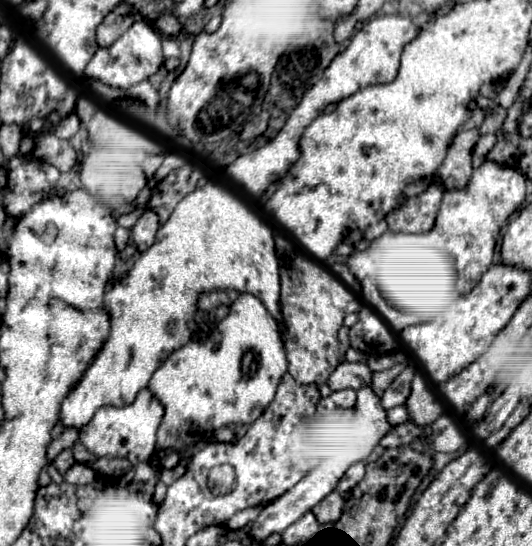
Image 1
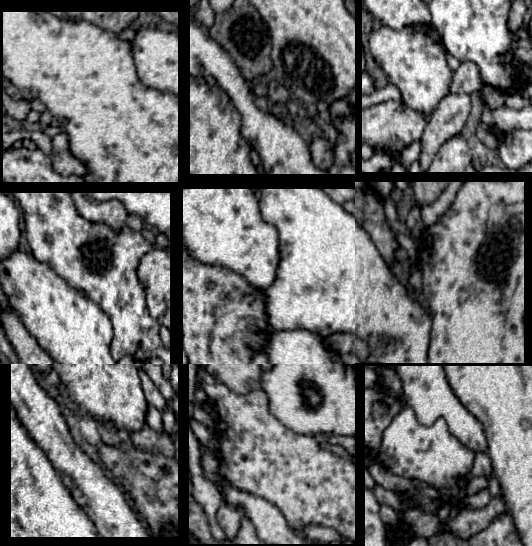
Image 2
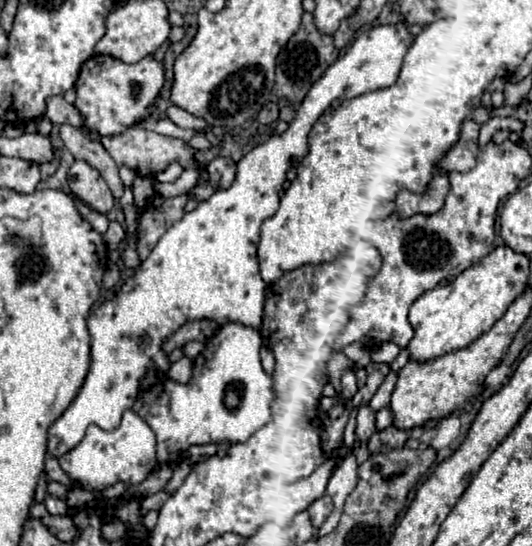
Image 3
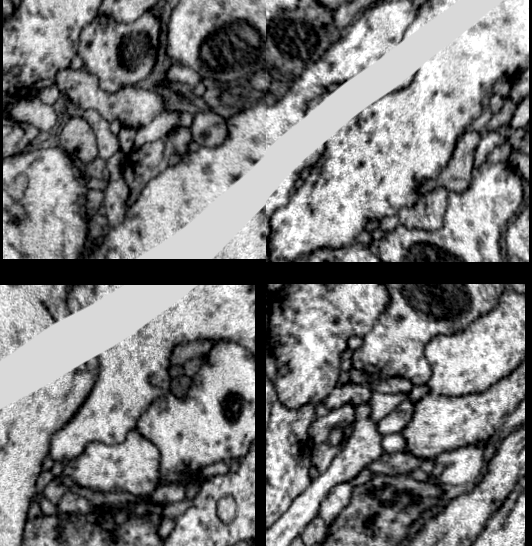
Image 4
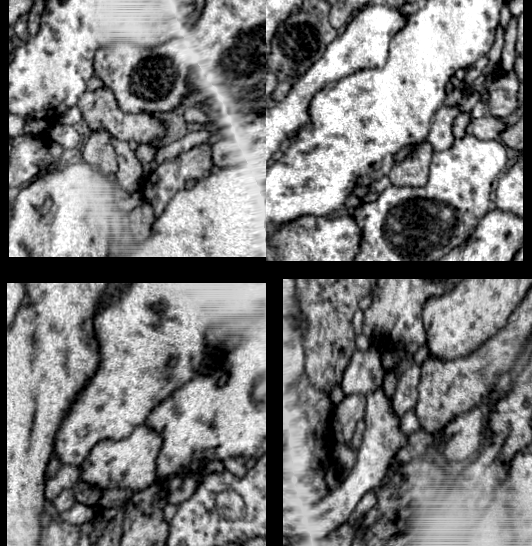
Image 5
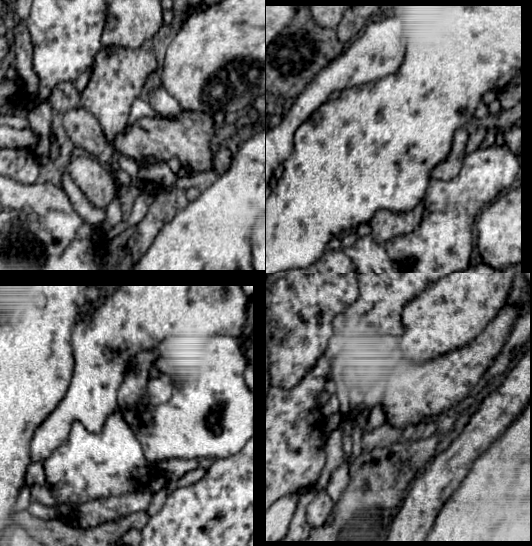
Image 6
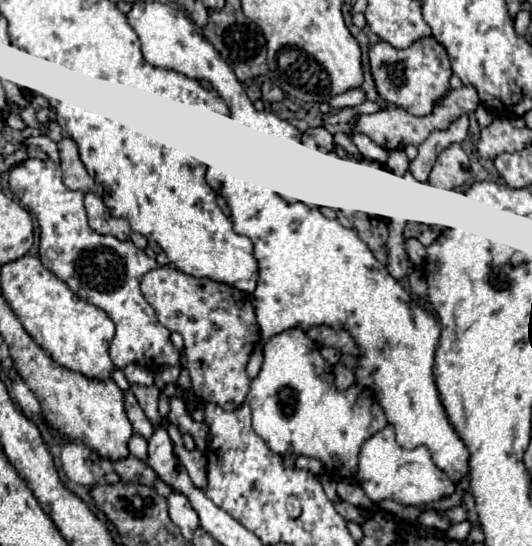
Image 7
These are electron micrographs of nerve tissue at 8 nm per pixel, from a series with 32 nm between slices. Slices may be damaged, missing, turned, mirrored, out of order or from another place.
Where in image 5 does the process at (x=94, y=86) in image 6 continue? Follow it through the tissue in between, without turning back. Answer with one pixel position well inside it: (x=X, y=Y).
(x=154, y=80)

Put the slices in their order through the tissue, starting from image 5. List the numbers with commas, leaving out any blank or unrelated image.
5, 1, 4, 7, 3, 2, 6

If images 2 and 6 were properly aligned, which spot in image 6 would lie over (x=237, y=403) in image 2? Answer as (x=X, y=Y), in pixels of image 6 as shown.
(x=296, y=397)

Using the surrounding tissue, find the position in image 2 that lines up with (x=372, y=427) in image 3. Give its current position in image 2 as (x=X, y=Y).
(x=163, y=426)

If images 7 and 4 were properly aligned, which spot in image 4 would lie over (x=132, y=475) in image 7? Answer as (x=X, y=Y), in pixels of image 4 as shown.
(x=394, y=469)

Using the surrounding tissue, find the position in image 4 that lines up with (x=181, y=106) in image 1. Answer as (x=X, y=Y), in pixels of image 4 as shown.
(x=185, y=35)

